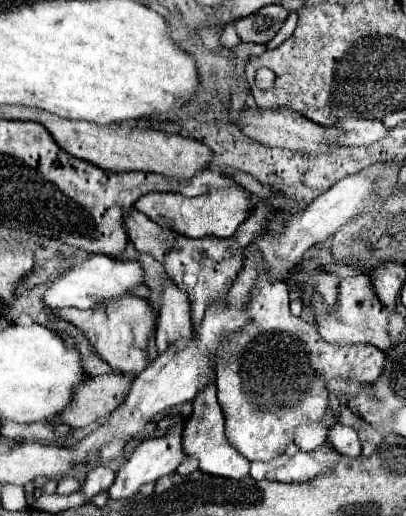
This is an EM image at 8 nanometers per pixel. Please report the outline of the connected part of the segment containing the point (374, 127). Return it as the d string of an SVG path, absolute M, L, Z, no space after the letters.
M343 118L341 122L335 122L333 126L337 126L337 130L343 132L343 138L337 144L347 144L347 146L373 144L387 134L387 128L379 120Z

